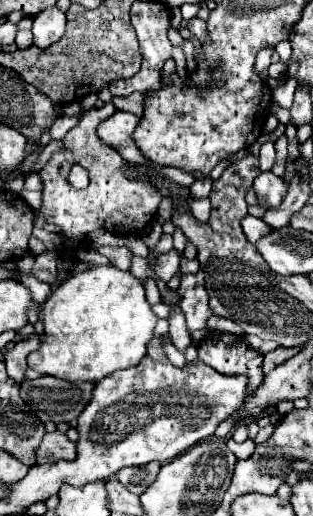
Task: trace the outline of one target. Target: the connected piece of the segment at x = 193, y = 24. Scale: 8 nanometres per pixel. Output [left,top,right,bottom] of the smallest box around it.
[188,17,208,41]

